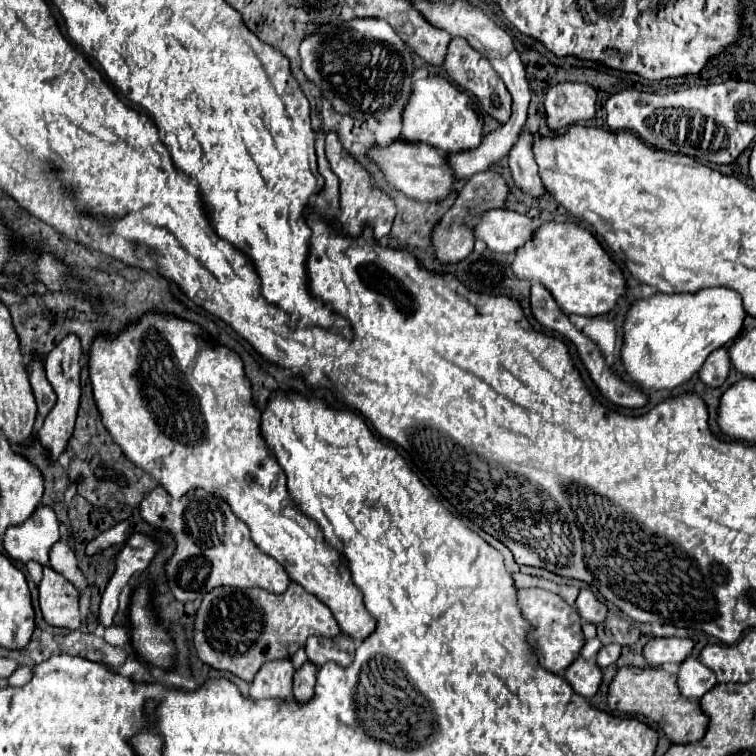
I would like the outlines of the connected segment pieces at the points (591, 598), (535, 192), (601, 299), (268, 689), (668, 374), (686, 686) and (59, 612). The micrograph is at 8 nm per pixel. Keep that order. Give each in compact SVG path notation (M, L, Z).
M581 590L579 596L577 596L577 612L579 616L585 620L585 622L593 622L593 624L599 624L601 620L605 620L605 614L607 614L607 606L603 602L597 600L597 596L591 592L591 590Z
M527 130L521 132L515 148L509 152L509 168L515 180L515 186L523 190L527 196L541 198L545 194L545 186L537 174L537 164L531 152L531 134Z
M545 222L535 228L531 240L517 248L511 268L517 278L543 284L567 316L605 314L625 292L625 278L619 266L609 258L589 230L575 224Z
M269 660L257 672L255 680L251 682L249 696L253 700L261 698L291 698L291 684L293 684L293 664L291 660Z
M703 288L699 292L653 294L635 300L623 322L625 340L621 362L641 390L671 390L699 372L705 358L731 342L745 320L741 296L731 288Z
M689 656L687 660L683 660L683 664L679 664L679 670L677 670L677 688L679 688L679 692L681 692L683 698L699 700L715 684L717 684L715 674L707 666L703 666L699 660L695 660L695 658Z
M43 566L43 578L39 582L39 602L47 624L69 630L77 630L81 626L79 590L51 566Z

